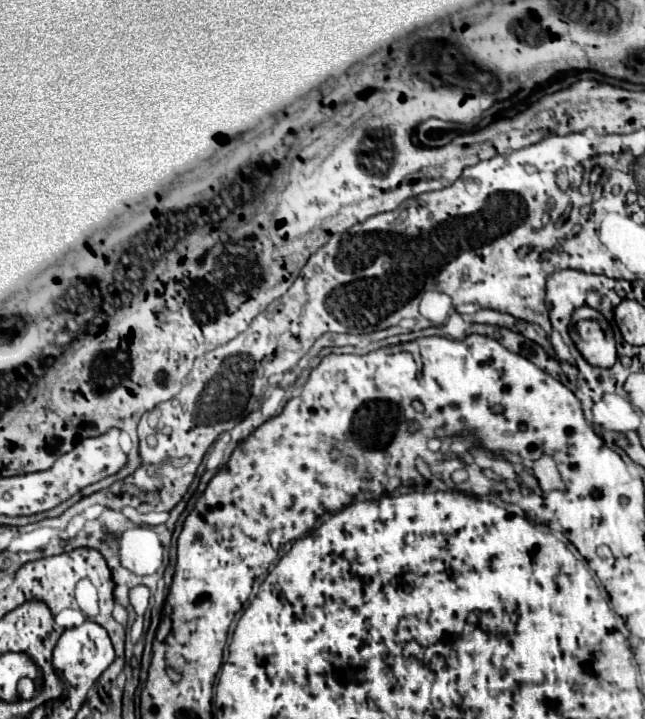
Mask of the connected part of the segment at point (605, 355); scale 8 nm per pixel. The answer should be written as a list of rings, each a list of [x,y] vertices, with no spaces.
[[[582,306],[572,314],[570,338],[584,360],[598,368],[610,368],[616,362],[616,342],[606,340],[608,322],[598,310]]]

